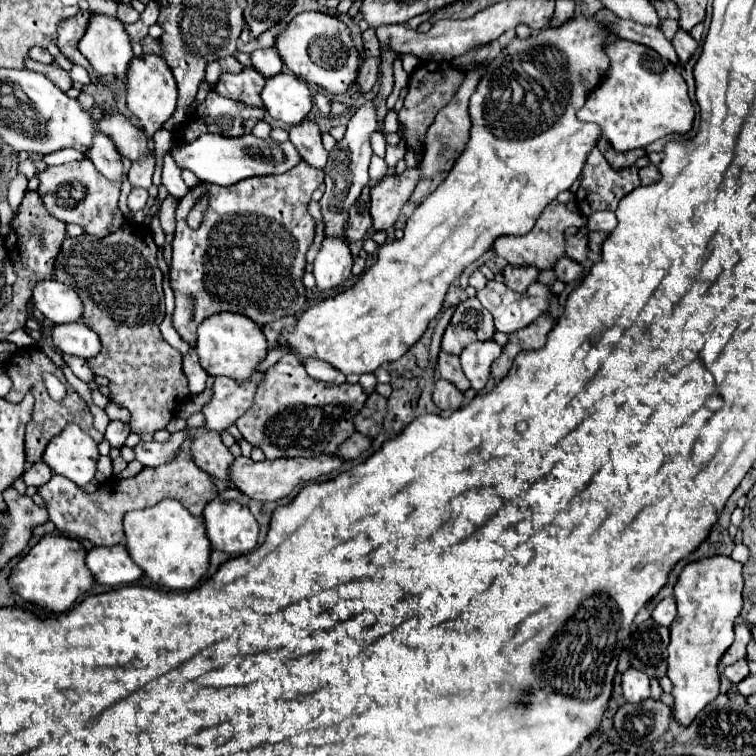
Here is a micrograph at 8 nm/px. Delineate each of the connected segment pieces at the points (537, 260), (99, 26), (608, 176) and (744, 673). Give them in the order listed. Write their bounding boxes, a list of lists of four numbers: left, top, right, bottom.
[[494,201,586,271],[78,13,134,77],[576,147,640,213],[724,659,748,683]]

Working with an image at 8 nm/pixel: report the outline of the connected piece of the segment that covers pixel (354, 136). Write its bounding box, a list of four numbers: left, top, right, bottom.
[320,99,378,237]

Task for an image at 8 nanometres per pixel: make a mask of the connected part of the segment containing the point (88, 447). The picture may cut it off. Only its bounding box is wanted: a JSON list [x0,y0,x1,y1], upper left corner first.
[42,423,98,485]

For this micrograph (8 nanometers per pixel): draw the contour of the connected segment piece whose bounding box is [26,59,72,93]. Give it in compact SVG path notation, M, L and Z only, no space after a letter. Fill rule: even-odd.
M26 59L26 67L32 69L32 71L38 71L38 73L42 73L42 75L46 75L46 77L48 77L54 85L58 85L64 93L72 87L70 75L68 75L62 67L58 67L58 65L42 65L42 63L36 63L36 61L32 61L32 59Z

